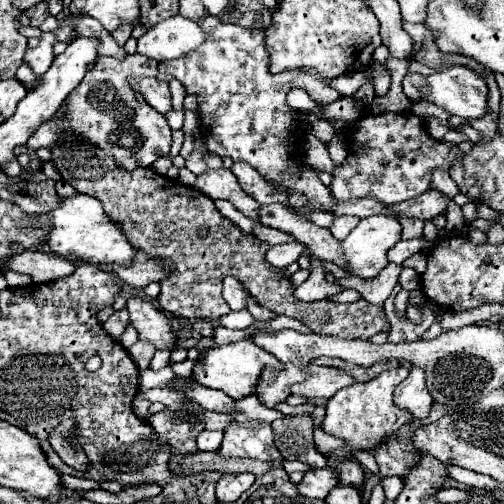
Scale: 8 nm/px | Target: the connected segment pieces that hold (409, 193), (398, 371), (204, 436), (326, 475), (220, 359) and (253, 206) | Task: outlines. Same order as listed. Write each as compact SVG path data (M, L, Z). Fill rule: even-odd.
M384 112L384 114L364 114L358 122L354 122L354 126L348 126L348 132L344 134L346 142L348 142L348 156L344 160L344 164L340 168L336 168L332 172L332 184L330 190L334 194L334 198L338 200L352 200L352 198L364 198L364 196L372 196L374 200L380 200L384 204L396 204L396 202L404 202L410 200L426 190L430 190L430 182L432 182L432 172L434 170L444 170L448 172L448 168L452 168L452 160L460 158L460 148L454 142L442 142L442 140L434 140L426 128L424 128L424 120L418 118L416 114L394 114L394 112Z
M400 366L400 368L392 368L382 372L378 378L366 382L366 384L354 384L348 388L342 388L340 392L336 392L328 404L326 404L326 416L322 420L322 430L330 436L336 436L340 440L344 440L344 448L332 450L326 456L332 458L352 458L358 450L366 450L372 452L376 450L380 444L384 444L386 440L394 438L398 434L398 430L406 424L412 422L412 416L406 410L400 410L394 400L394 388L408 376L408 368Z
M202 430L196 438L196 444L198 444L198 450L202 452L210 452L210 450L218 450L220 444L222 444L222 432L208 432L208 430Z
M326 466L326 468L318 468L318 470L312 470L312 472L306 472L304 480L298 484L298 492L302 496L308 496L308 498L324 500L326 494L336 484L338 484L336 470L332 466Z
M240 340L234 344L204 350L202 358L196 362L196 368L194 368L194 380L208 388L222 390L224 394L228 394L234 400L240 400L240 398L250 396L256 390L262 370L266 370L266 368L282 370L282 364L270 352L256 346L252 340Z
M220 168L220 170L204 172L196 180L196 188L200 192L204 192L212 200L228 200L228 202L232 202L234 208L238 208L246 218L256 220L256 212L260 210L260 204L256 204L256 200L252 200L252 196L248 196L240 188L236 176L230 170Z

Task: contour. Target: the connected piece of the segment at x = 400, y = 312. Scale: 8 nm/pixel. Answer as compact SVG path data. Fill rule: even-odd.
M401 289L395 298L395 310L399 318L407 318L406 307L408 302L408 291Z

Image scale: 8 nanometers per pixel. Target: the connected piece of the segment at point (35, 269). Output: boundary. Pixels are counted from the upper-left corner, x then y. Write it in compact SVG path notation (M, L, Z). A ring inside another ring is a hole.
M24 252L14 258L10 258L4 264L4 270L16 270L22 274L28 274L36 284L44 284L50 280L58 280L64 276L70 276L76 266L52 252Z

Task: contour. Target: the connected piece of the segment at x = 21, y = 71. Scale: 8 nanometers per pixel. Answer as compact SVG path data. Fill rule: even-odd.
M22 64L22 66L18 68L18 72L16 72L16 80L30 92L30 86L36 82L36 76L34 76L34 72L30 70L30 66Z

